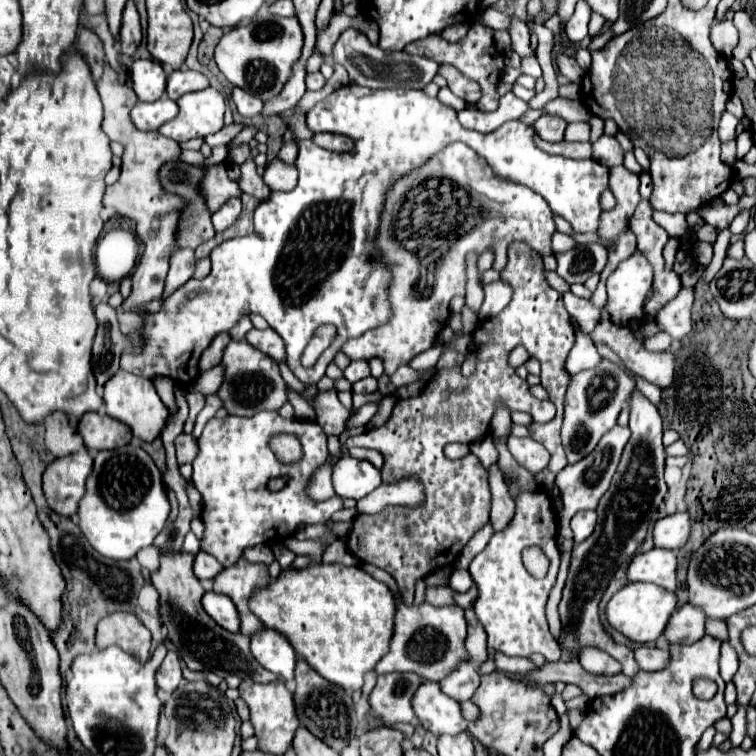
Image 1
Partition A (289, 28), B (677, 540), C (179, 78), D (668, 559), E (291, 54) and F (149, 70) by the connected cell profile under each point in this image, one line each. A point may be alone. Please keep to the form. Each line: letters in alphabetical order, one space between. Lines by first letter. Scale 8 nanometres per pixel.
A E
B
C
D
F

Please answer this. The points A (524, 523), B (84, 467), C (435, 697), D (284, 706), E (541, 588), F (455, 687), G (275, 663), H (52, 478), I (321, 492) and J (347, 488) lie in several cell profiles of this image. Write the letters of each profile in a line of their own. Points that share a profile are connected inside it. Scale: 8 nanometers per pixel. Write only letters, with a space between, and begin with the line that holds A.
A E
B H
C
D
F
G
I
J

